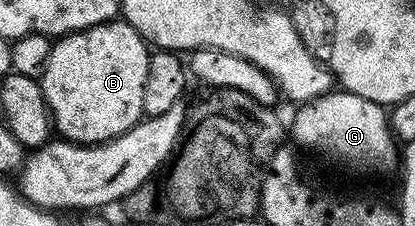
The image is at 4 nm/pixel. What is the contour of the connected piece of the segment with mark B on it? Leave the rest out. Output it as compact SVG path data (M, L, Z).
M113 19L59 38L53 44L44 73L38 78L55 132L63 140L75 141L77 145L98 145L133 129L144 117L142 87L146 87L149 56L150 49L144 38L123 19Z

